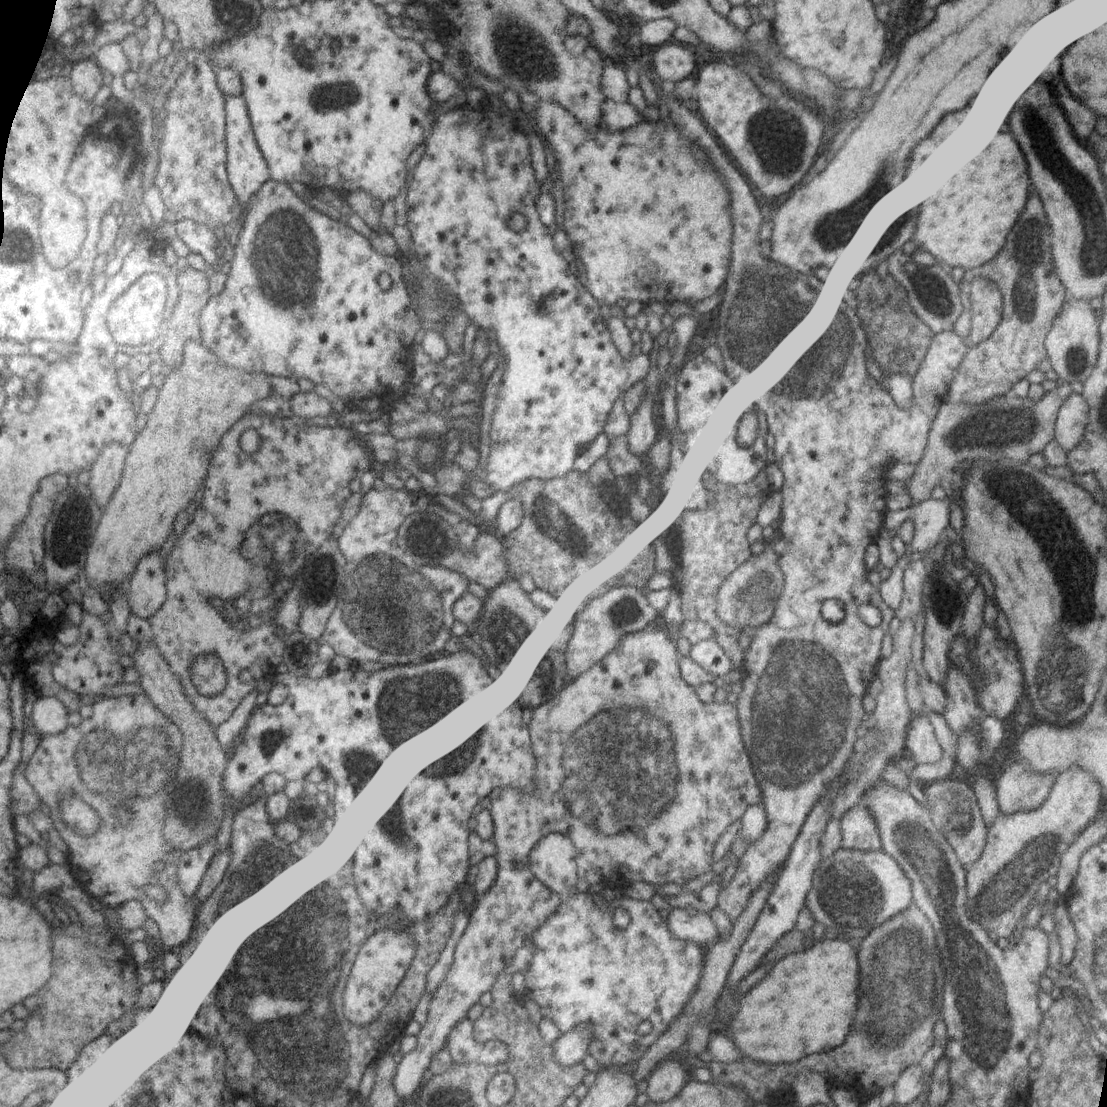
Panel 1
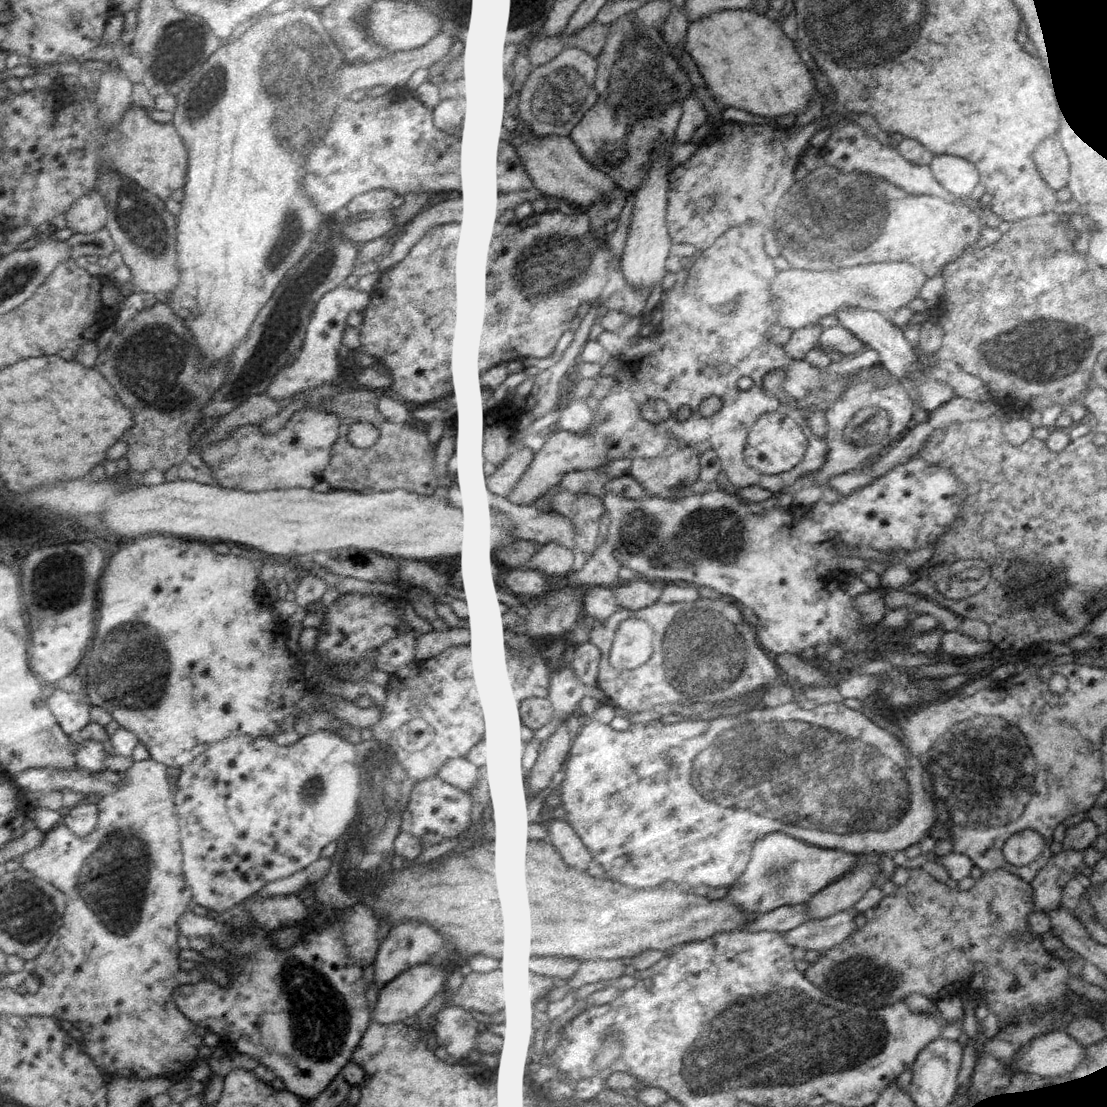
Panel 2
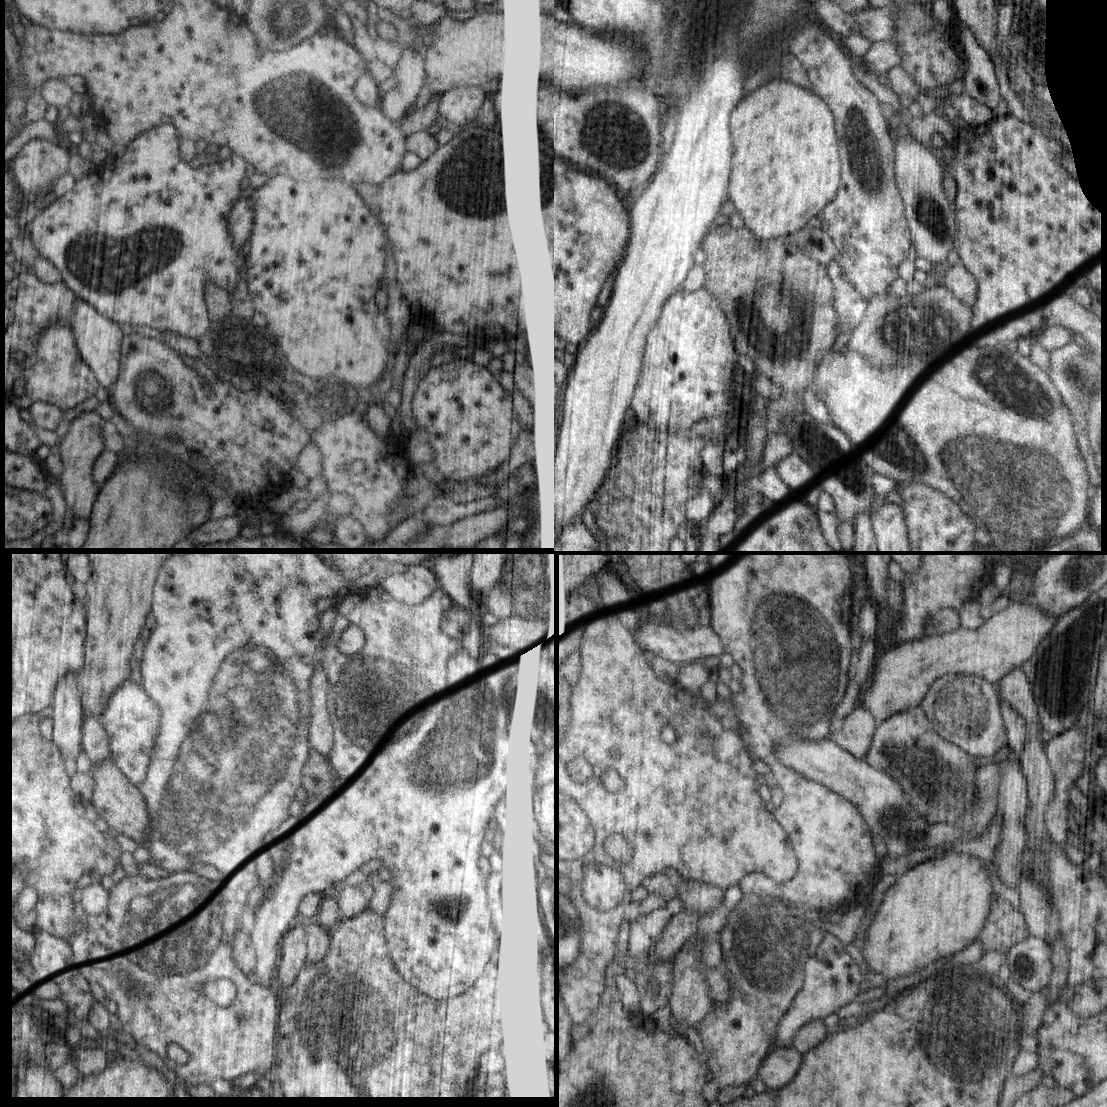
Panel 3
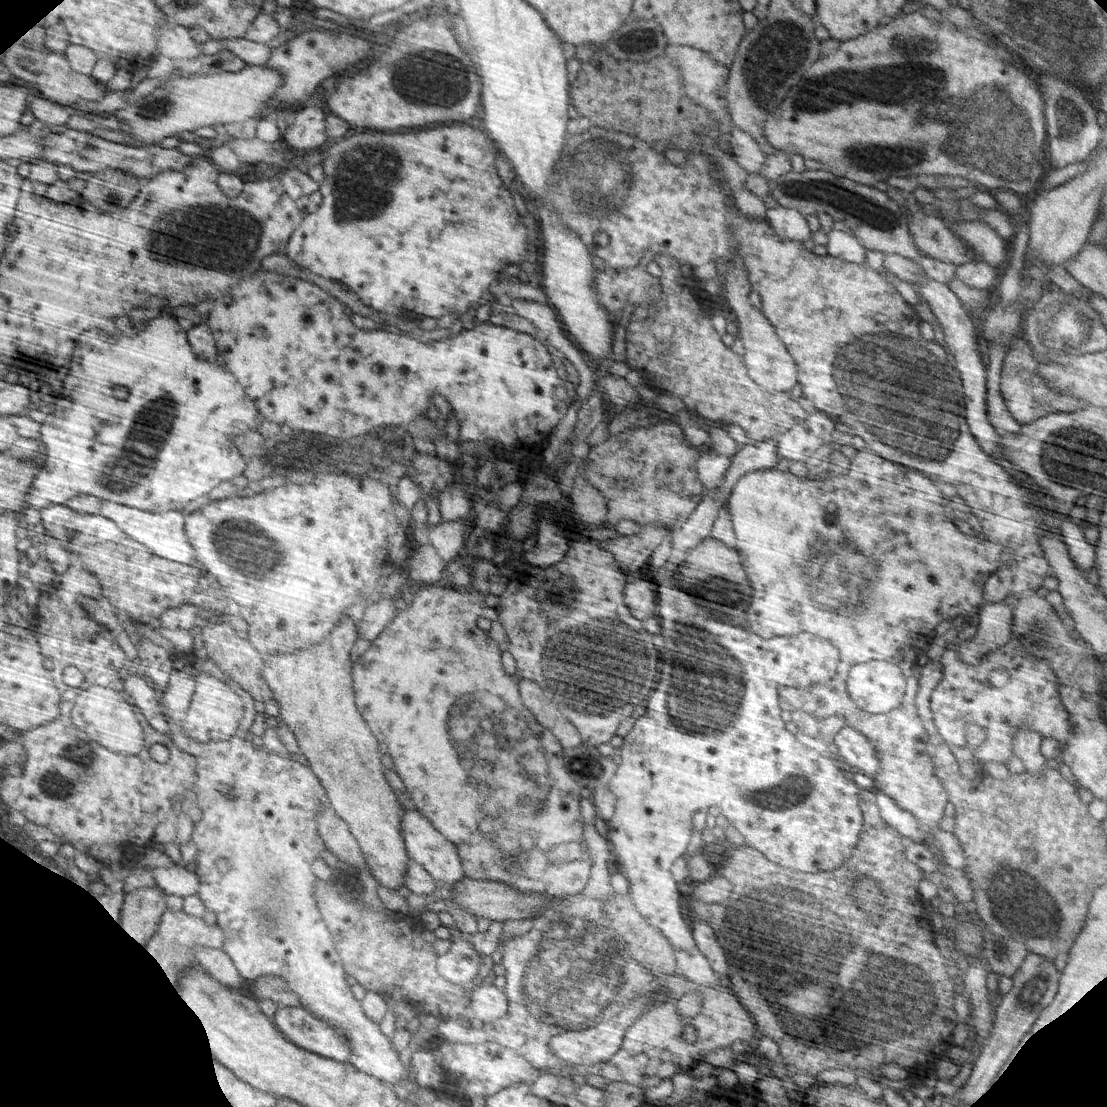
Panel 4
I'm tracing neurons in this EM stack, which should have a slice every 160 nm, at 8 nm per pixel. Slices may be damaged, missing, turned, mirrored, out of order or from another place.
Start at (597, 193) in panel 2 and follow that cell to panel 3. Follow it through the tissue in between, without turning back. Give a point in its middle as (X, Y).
(901, 680)

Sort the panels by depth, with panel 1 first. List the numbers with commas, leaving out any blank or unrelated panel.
1, 4, 3, 2

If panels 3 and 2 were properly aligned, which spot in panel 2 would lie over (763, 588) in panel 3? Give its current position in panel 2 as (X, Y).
(497, 309)

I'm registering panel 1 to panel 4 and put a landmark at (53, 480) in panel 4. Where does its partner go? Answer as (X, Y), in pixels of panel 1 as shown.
(228, 47)

